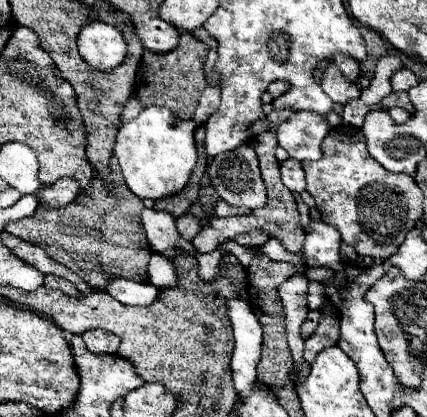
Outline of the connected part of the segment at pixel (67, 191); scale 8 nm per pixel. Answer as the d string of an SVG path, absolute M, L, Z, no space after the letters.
M62 178L54 186L41 188L38 190L37 198L39 204L48 204L48 206L62 206L70 204L78 194L80 194L80 184L70 178Z

